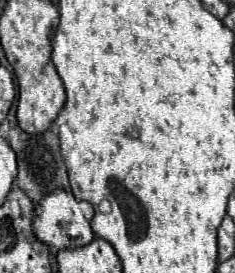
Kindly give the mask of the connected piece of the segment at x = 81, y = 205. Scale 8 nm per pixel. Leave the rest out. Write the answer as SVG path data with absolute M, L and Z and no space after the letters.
M56 189L54 193L46 195L40 201L40 207L36 207L34 233L40 241L44 241L46 245L52 245L56 249L80 247L80 245L86 245L94 239L94 233L90 229L92 217L94 217L94 207L88 201L76 201L72 193Z

